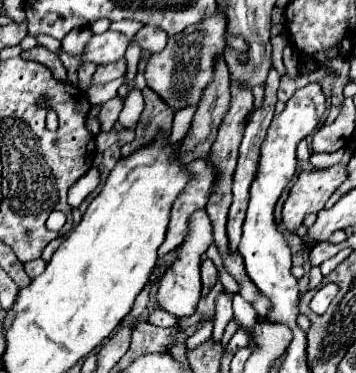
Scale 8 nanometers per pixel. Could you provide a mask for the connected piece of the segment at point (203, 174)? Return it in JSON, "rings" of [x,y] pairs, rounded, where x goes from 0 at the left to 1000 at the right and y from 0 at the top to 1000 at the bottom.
{"rings":[[[579,429],[534,434],[528,466],[539,472],[539,483],[522,493],[522,504],[506,515],[506,525],[483,547],[472,622],[461,649],[444,665],[444,692],[466,686],[472,676],[483,676],[517,649],[517,633],[528,627],[528,579],[551,563],[567,563],[573,547],[584,542],[584,515],[607,472],[596,434],[579,434]]]}

